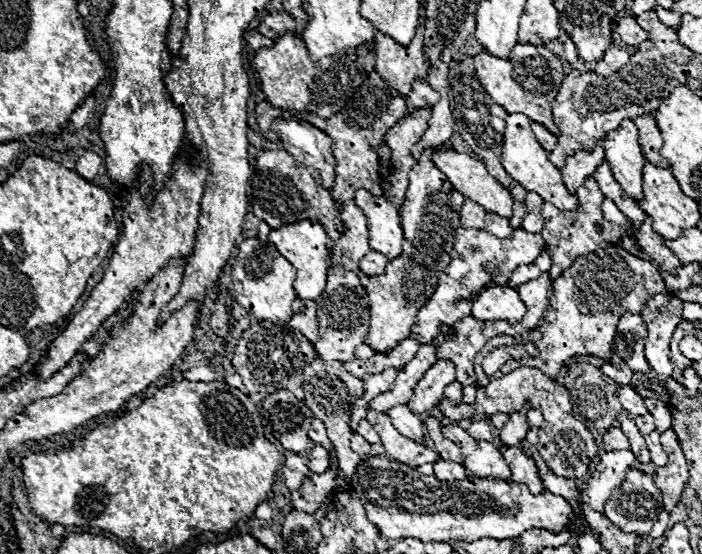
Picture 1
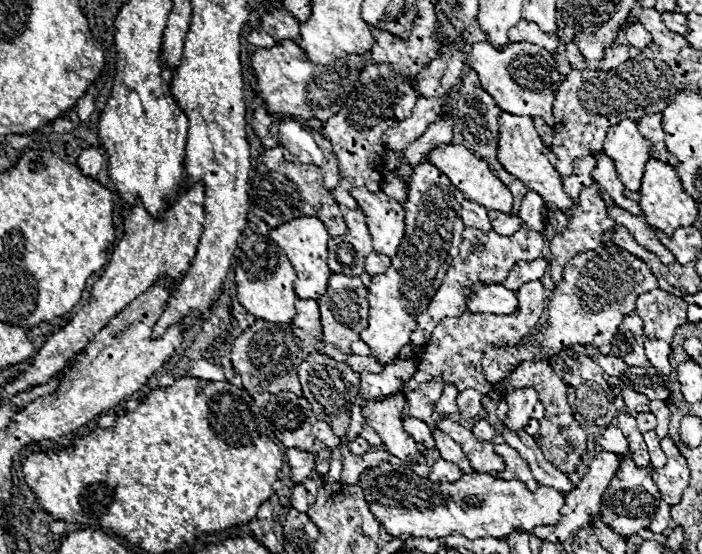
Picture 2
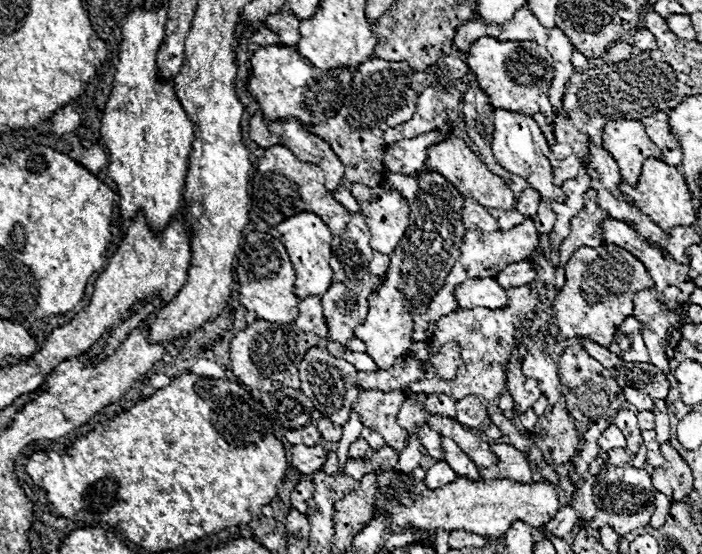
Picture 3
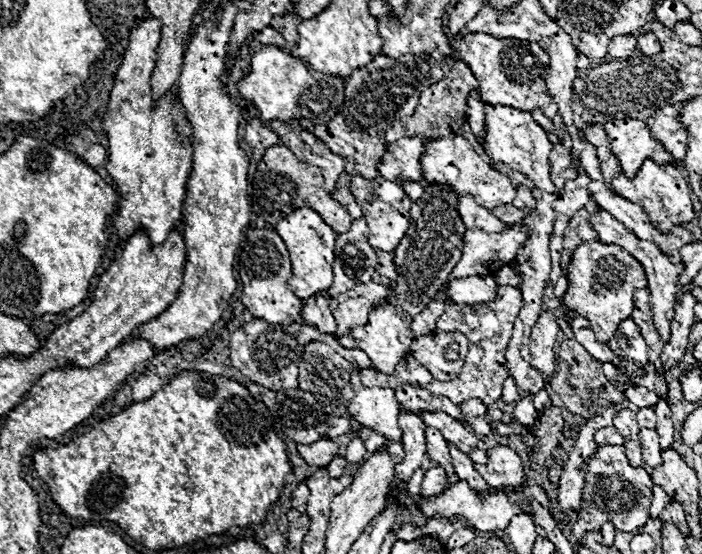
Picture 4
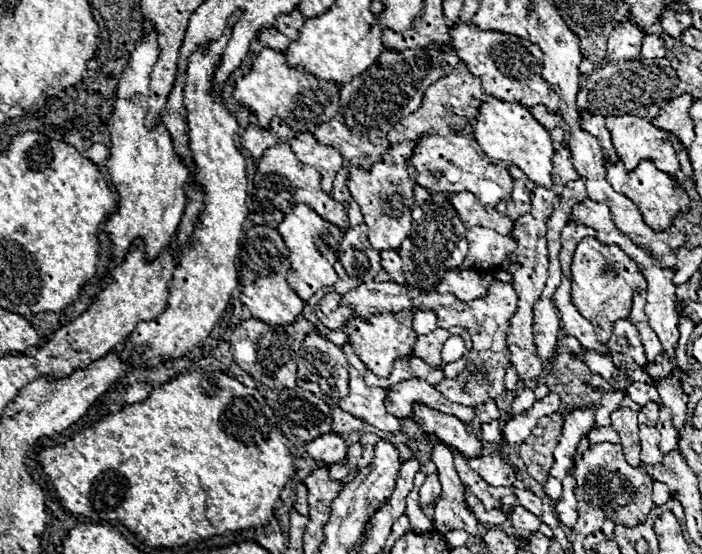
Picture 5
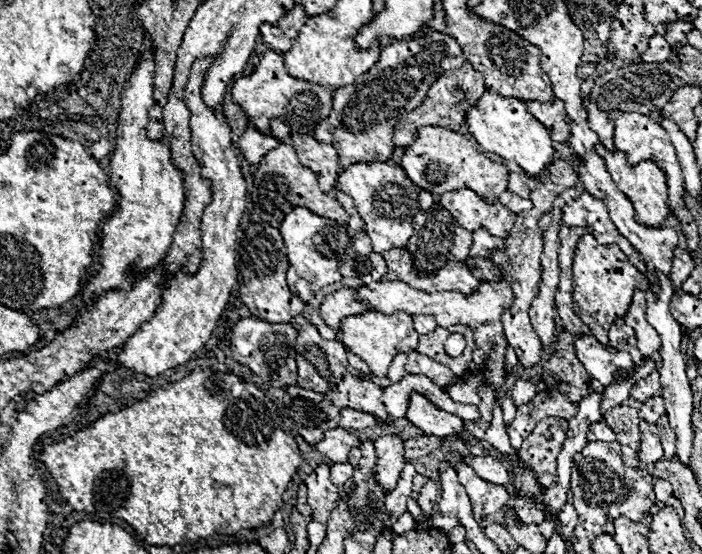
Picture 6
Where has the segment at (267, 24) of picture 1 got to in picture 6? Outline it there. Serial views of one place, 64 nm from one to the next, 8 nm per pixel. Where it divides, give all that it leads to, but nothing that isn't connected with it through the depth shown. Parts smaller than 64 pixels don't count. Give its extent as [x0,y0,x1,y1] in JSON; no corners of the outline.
[276,4,308,38]

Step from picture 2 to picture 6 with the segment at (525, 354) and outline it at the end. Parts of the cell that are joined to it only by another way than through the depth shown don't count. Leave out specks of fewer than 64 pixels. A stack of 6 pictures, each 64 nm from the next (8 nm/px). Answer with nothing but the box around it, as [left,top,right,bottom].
[572,234,648,344]

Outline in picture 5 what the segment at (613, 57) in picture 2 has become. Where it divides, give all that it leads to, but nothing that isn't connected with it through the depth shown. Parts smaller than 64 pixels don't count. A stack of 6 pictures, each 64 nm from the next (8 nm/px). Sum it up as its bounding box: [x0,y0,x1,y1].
[608,22,646,60]

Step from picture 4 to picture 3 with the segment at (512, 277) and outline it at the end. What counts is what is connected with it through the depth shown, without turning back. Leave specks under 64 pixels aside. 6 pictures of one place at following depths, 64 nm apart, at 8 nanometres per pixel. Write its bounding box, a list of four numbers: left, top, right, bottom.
[498,262,538,288]

